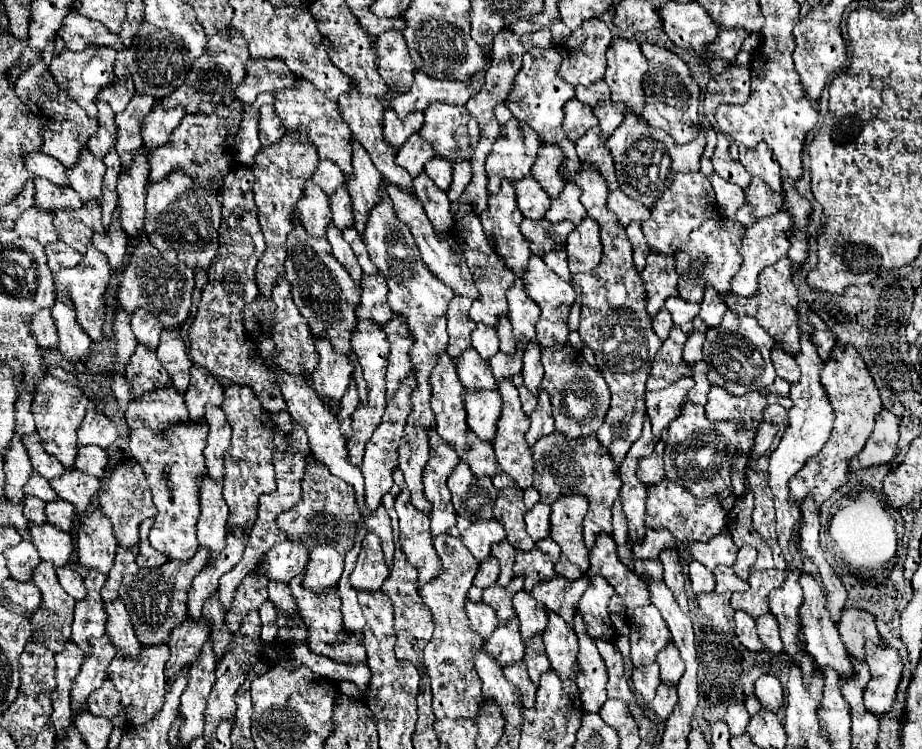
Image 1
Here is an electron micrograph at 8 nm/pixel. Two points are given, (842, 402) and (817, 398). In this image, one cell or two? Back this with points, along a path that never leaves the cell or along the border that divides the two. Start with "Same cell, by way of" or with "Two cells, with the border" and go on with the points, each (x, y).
Two cells, with the border (818, 454), (829, 440), (834, 425), (833, 408), (820, 378), (824, 362)

